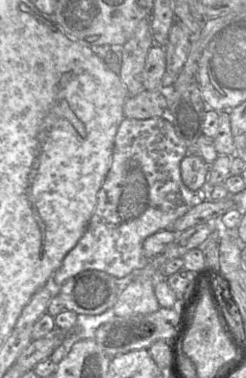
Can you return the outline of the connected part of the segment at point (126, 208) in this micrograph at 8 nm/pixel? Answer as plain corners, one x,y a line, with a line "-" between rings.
168,116
149,119
124,118
115,136
113,159
110,170
97,194
97,204
86,231
78,243
64,257
51,278
52,287
60,287
66,280
83,271
98,270
127,282
145,268
150,259
144,256
144,240
171,225
186,214
194,205
212,201
212,187
207,180
196,192
185,186
180,173
180,163
188,154
185,142
177,135

